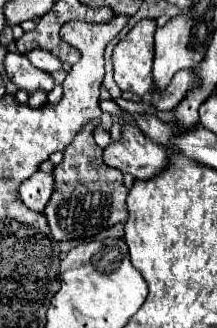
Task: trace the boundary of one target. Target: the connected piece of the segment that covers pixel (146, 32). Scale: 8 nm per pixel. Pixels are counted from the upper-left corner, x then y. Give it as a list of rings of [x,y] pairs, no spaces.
[[[154,19],[138,21],[128,35],[114,47],[114,81],[122,91],[144,95],[152,89],[154,59]]]

